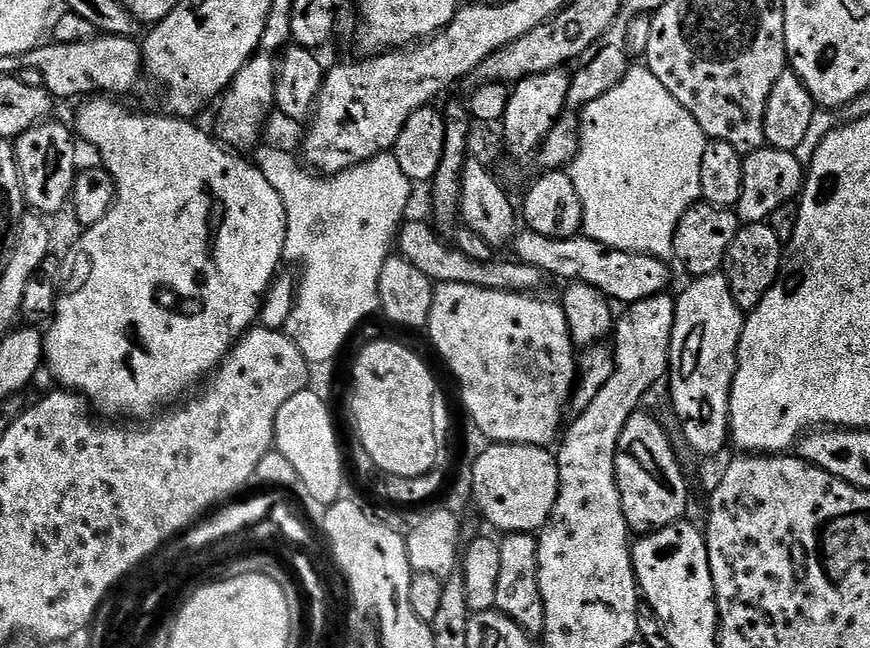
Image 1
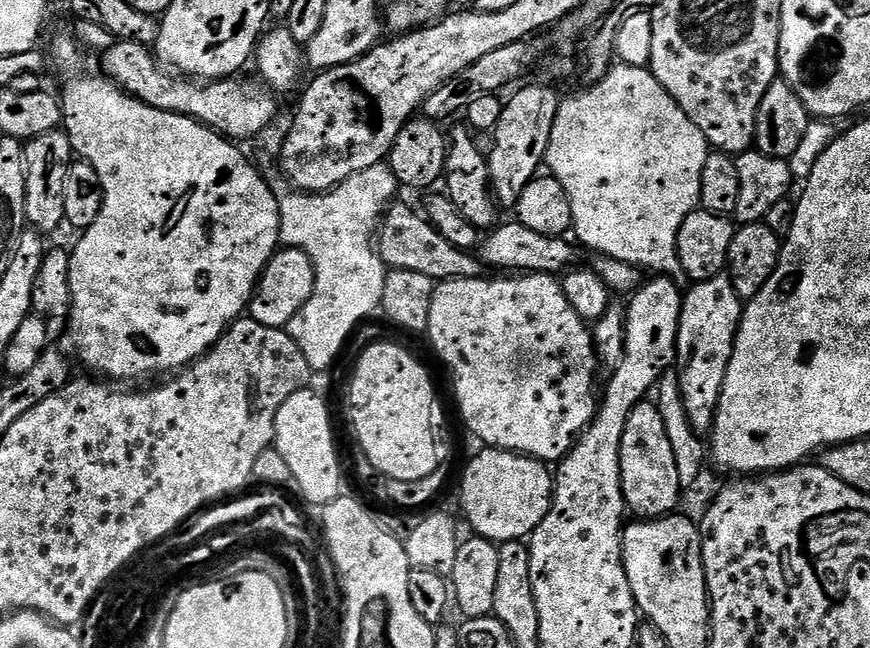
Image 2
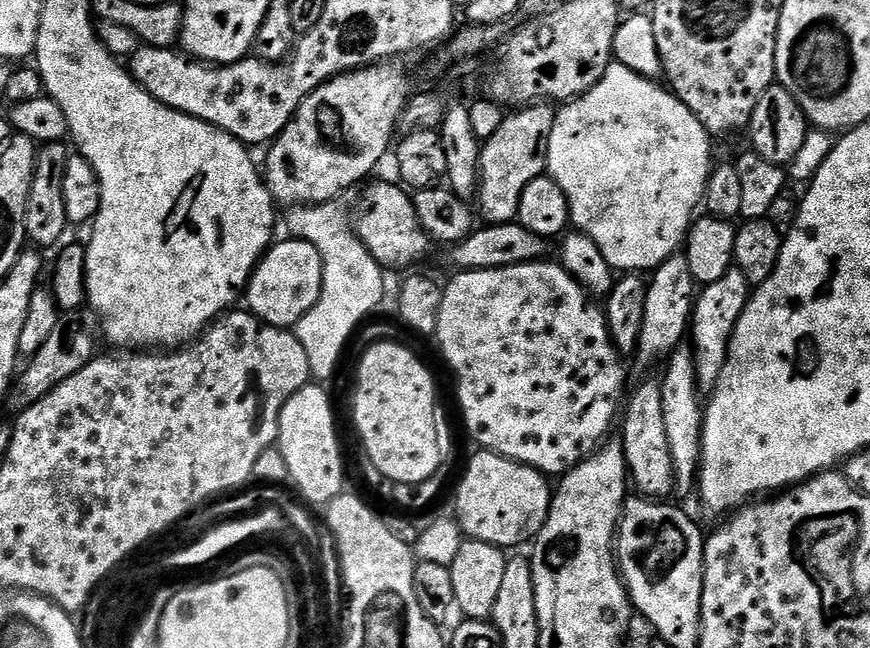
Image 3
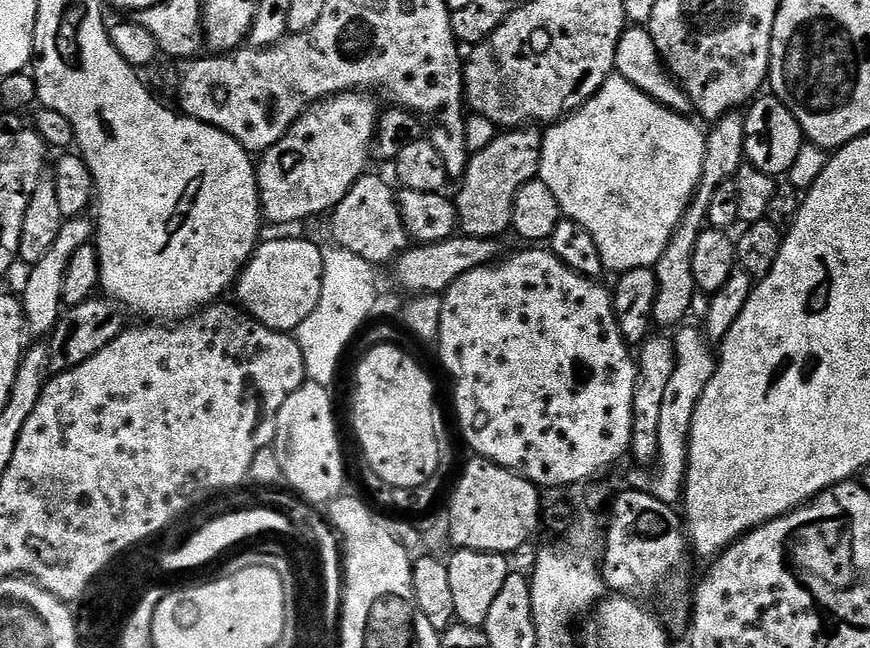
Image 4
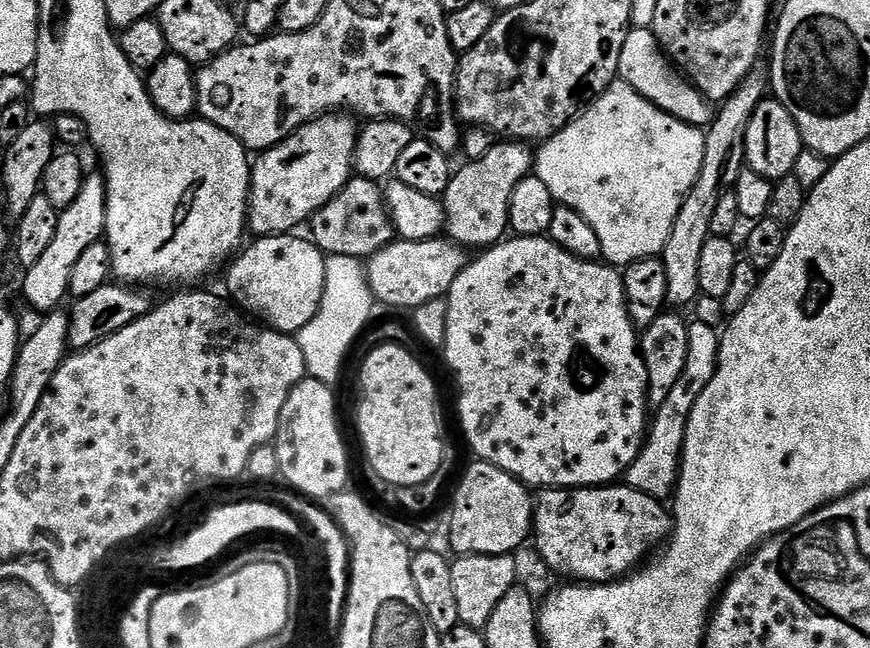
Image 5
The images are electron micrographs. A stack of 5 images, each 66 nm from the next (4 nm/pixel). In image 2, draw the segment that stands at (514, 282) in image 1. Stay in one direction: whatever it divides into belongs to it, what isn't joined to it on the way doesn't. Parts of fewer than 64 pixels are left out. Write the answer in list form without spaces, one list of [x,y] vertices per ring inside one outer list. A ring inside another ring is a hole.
[[[393,203],[389,207],[388,211],[384,213],[384,219],[378,229],[378,251],[389,269],[414,270],[414,274],[426,274],[426,278],[430,278],[433,282],[441,280],[478,280],[485,275],[486,268],[479,255],[454,246],[454,242],[450,242],[444,237],[444,233],[438,231],[430,223],[427,215],[420,213],[419,216],[410,205],[400,203]]]

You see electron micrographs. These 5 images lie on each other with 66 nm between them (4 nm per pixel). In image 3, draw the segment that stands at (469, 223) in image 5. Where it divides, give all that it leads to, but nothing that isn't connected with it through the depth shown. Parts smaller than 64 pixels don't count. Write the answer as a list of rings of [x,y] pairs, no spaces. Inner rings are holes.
[[[533,102],[526,108],[519,110],[512,110],[507,113],[502,122],[502,126],[498,126],[498,131],[494,134],[490,134],[490,138],[483,141],[480,150],[480,167],[478,169],[478,197],[480,196],[480,212],[478,208],[478,216],[482,219],[481,221],[487,222],[488,224],[510,224],[516,220],[518,214],[518,202],[522,202],[522,190],[526,190],[526,186],[530,186],[530,182],[534,182],[534,178],[545,175],[548,167],[548,143],[550,142],[550,130],[554,130],[554,122],[556,121],[557,109],[548,102]]]

